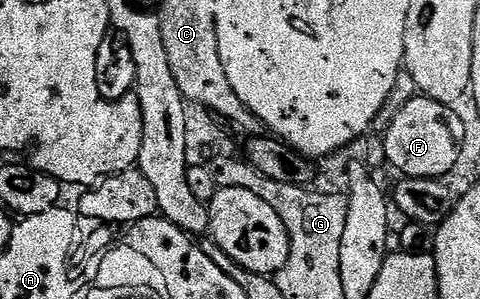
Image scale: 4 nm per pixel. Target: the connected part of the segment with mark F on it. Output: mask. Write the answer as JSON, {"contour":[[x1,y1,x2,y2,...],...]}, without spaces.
{"contour":[[414,95,394,113,390,126,384,132,385,160,394,169,399,169,402,177,445,178,453,174,456,167,458,145,464,135,460,118,448,105,434,101,431,97]]}

